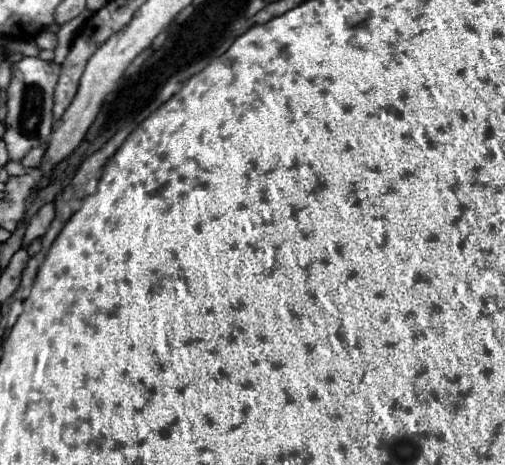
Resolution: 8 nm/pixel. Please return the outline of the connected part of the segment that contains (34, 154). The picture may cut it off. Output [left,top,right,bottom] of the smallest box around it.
[21,145,47,167]

